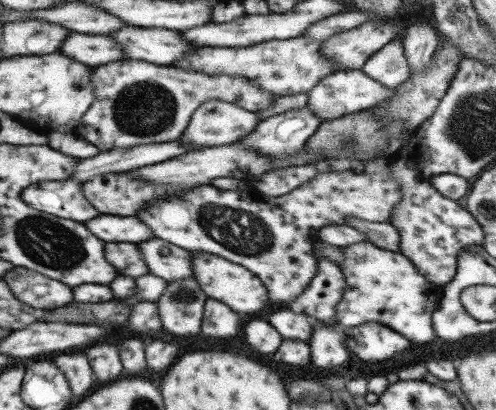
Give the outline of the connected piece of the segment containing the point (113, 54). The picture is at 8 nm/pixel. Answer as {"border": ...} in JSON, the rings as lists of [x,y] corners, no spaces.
{"border":[[[70,33],[60,44],[58,51],[72,61],[90,65],[92,68],[111,61],[124,60],[120,44],[114,45],[114,41],[106,35],[92,37]]]}

